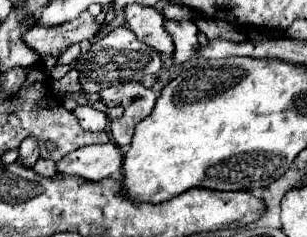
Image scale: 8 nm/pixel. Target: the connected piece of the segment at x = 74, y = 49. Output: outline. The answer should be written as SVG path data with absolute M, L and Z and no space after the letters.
M80 43L71 45L59 58L58 65L71 65L80 55Z

